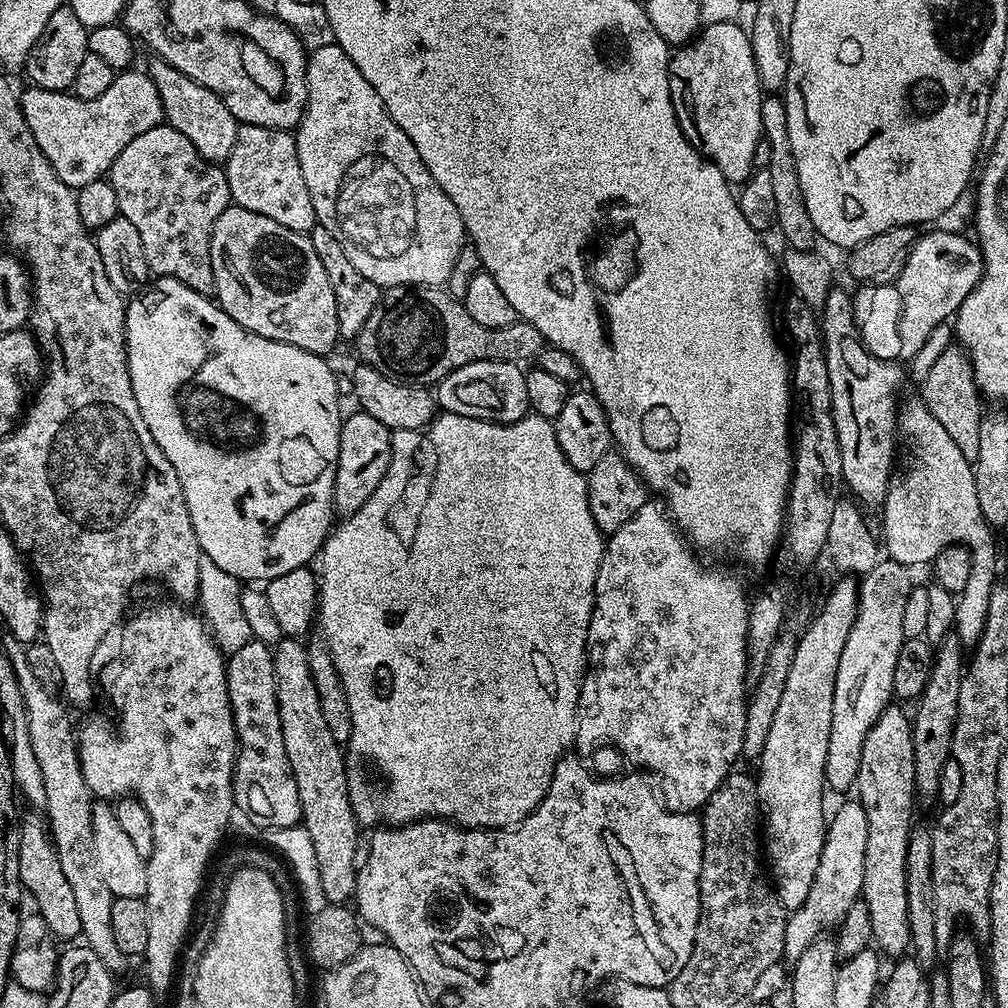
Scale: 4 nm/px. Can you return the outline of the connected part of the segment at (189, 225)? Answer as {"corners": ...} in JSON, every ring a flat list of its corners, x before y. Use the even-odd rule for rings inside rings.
{"corners":[[161,122,146,134,138,134,114,158,106,179,118,194,120,215,138,229,149,273,178,278,190,290,211,297,216,290,210,258,212,231,218,214,232,199,227,171,219,163,204,160,186,134]]}

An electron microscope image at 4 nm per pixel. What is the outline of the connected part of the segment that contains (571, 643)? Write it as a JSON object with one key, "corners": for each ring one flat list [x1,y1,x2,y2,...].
{"corners":[[441,411,423,431,393,431,390,466,386,466,386,474,382,478,378,490,374,490,374,494,370,494,370,498,366,498,362,510,358,510,352,516,343,517,329,532,328,539,325,540,322,549,322,556,325,556,324,573,321,571,318,576,320,585,318,624,319,627,320,624,324,627,325,634,323,633,323,635,326,637,328,653,332,655,332,661,336,667,334,675,336,679,342,682,342,690,346,690,346,698,350,706,352,733,346,741,346,752,349,757,357,756,360,760,373,760,380,767,381,774,384,775,384,788,375,788,368,781,368,776,362,769,353,767,349,771,348,793,350,794,352,809,356,815,357,825,399,826,413,824,415,820,435,818,458,824,461,828,510,828,519,824,521,820,525,820,539,806,542,798,546,798,546,790,550,790,550,782,558,762,573,747,576,738,576,717,580,711,580,684,584,680,586,671,588,627,592,617,592,607,596,605,596,579,598,578,605,543,605,533,598,530,598,526,590,514,588,477,585,473,574,470,574,466,570,466,570,462,566,462,566,454,562,454,562,448,558,446,558,438,552,429,552,421,535,414,527,414,513,424,493,424,490,421]]}

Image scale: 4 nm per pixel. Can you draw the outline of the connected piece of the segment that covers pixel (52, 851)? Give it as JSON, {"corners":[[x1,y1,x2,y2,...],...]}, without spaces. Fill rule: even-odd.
{"corners":[[24,820,20,824,20,844,15,845,16,861,20,871,20,882,25,893,32,895,36,903,35,911,44,920,48,931,57,941,72,942,80,936,82,918,78,918,78,906,74,894,70,891,70,882,66,882,66,874,62,874,62,866,58,863,56,848,46,831,45,825,36,820]]}

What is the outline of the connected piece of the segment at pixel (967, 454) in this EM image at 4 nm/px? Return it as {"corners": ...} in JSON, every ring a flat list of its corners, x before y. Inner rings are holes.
{"corners":[[951,346,939,355,934,366,930,367,929,374,919,385,919,399,938,420,939,425,950,434,951,440,962,450,964,458,971,462,978,458,978,445,982,438,982,418,986,408,982,406,980,389,976,387,974,370,968,353,959,346]]}

